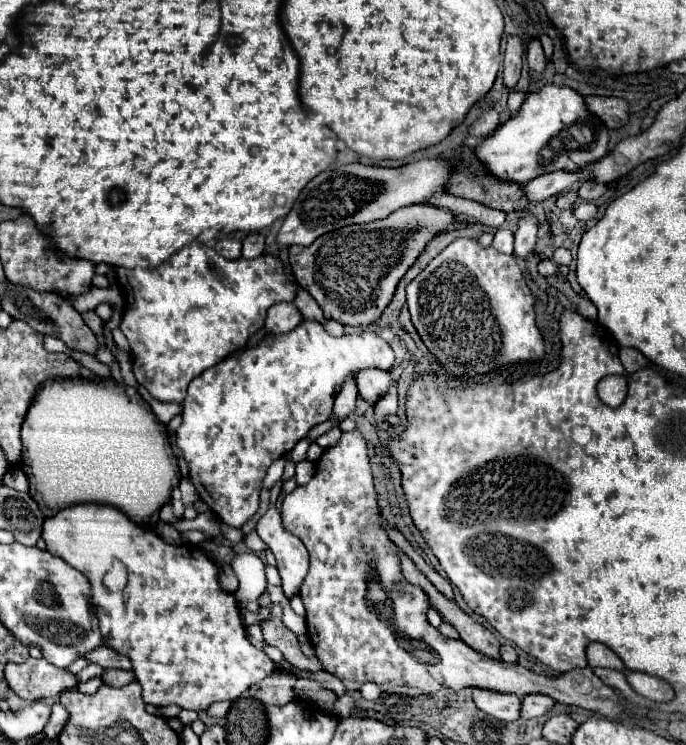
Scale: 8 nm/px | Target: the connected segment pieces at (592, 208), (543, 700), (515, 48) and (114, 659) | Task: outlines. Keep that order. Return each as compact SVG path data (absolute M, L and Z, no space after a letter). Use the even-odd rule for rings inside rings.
M582 202L578 208L574 208L574 214L578 216L578 220L592 220L596 216L596 204L592 202Z
M528 694L522 698L522 718L540 718L554 708L556 702L546 694Z
M508 36L506 52L504 52L504 84L508 88L514 88L516 82L520 80L522 72L522 54L524 54L524 44L520 36Z
M100 646L100 648L92 650L86 658L90 662L94 662L94 664L100 664L102 668L124 668L124 670L132 670L130 658L118 654L116 650L112 650L108 646Z

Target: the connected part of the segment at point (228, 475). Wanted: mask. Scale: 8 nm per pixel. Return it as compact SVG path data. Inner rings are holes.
M304 320L292 332L266 336L256 348L244 350L202 372L188 386L182 404L182 424L176 430L176 444L190 466L190 480L198 496L222 518L222 522L240 528L258 510L260 486L268 466L290 452L312 426L330 418L334 398L344 380L364 368L390 370L392 366L394 352L378 334L360 332L334 338L324 332L320 322Z

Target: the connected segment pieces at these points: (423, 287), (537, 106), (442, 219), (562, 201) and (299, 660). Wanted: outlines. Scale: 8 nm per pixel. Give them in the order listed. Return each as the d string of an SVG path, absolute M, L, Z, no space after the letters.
M472 238L454 240L406 286L406 300L412 324L422 342L454 378L468 380L490 372L500 372L518 362L544 358L544 338L536 326L534 296L526 286L524 274L514 256L502 254L492 246L482 248Z
M546 84L526 94L518 116L510 118L492 136L488 136L476 148L476 156L498 180L524 184L552 170L574 172L584 168L588 162L606 156L608 142L610 130L588 110L588 106L584 106L584 98L576 90Z
M416 204L400 208L376 222L328 232L316 238L310 246L290 246L288 258L296 282L318 302L324 318L336 320L342 326L366 328L374 324L392 302L394 290L406 270L454 220L456 214L446 208Z
M568 190L568 192L564 192L564 194L560 194L560 196L558 196L556 206L558 206L560 210L572 210L572 206L574 206L576 198L578 198L576 190Z
M280 604L272 606L272 616L266 622L262 622L262 632L264 632L264 640L270 646L276 646L292 666L296 666L304 672L312 672L312 674L322 670L320 660L304 656L304 652L300 650L300 644L296 640L296 634L284 626Z

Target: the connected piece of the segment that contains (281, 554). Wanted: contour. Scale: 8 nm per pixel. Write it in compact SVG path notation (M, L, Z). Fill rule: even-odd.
M270 506L268 512L258 520L256 532L276 556L284 594L288 598L296 596L300 590L300 584L308 572L306 548L302 546L302 542L294 534L284 530L282 520L280 520L280 512L276 506Z

